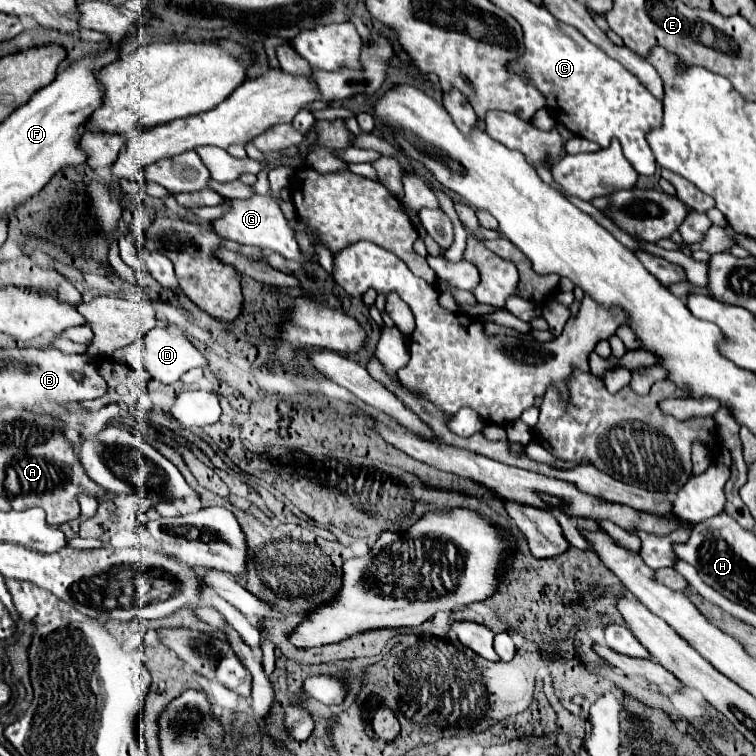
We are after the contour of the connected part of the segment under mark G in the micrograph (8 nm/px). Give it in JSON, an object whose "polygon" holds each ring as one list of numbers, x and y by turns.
{"polygon":[[253,195,251,199,229,199,229,211,225,211,219,219,211,221,211,229,225,241,233,241,239,245,255,245,263,251,275,251,285,259,301,259,299,245,295,241,295,233,287,219,283,217,279,205,271,197]]}

